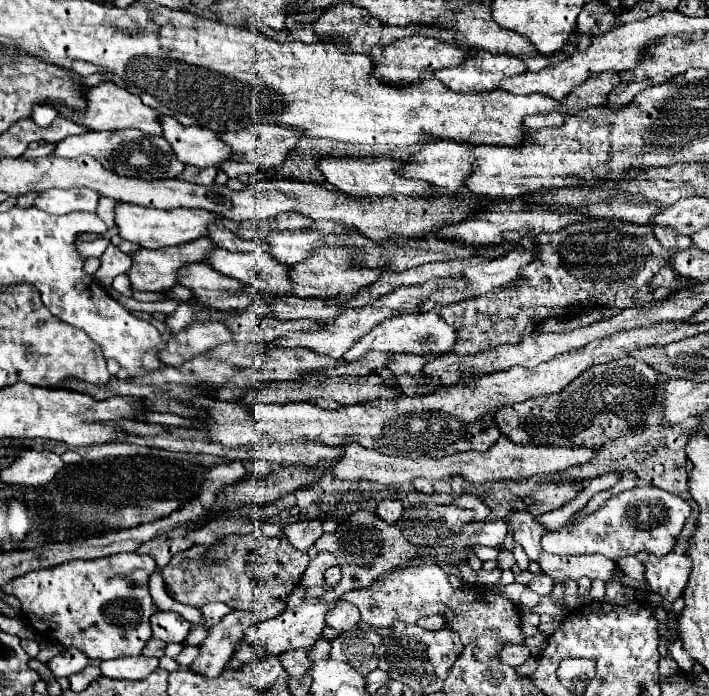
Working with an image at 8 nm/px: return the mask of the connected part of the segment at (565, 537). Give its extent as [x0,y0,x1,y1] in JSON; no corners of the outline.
[543,485,691,561]

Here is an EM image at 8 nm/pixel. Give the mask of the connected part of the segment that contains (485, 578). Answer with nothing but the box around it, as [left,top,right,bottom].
[476,567,501,588]

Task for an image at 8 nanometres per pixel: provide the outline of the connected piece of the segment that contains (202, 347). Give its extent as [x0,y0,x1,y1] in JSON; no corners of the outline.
[159,323,233,367]

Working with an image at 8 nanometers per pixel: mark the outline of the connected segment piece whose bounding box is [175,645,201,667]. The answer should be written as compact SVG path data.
M187 645L179 655L177 655L177 659L175 661L179 661L179 665L181 667L189 667L195 659L197 659L197 655L199 655L199 647L191 647L191 645Z

